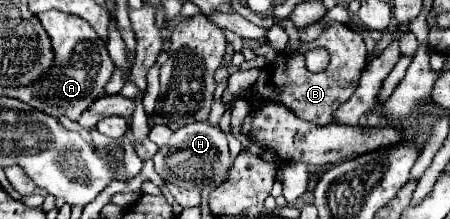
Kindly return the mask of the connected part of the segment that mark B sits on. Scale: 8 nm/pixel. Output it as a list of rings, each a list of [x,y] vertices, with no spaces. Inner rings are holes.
[[[332,24],[326,34],[322,34],[314,44],[302,46],[298,56],[282,54],[274,64],[266,64],[262,76],[252,88],[254,108],[258,108],[266,100],[276,100],[290,108],[298,118],[314,122],[314,124],[330,124],[334,120],[334,112],[354,94],[360,74],[366,68],[366,44],[360,34],[350,30],[344,24]],[[312,48],[326,48],[330,54],[330,64],[322,74],[314,74],[304,66],[304,54]]]

